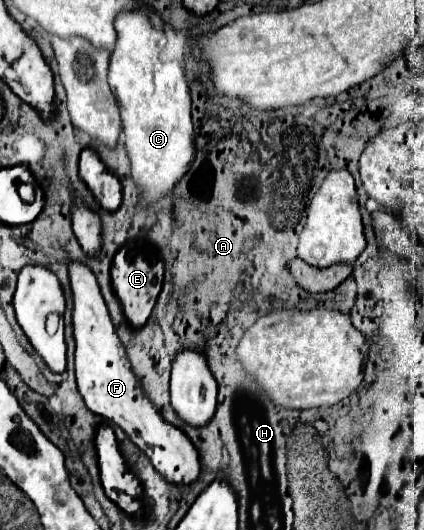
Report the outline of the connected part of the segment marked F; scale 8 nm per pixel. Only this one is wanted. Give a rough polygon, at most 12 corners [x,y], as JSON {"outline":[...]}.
{"outline":[[69,264],[77,386],[173,484],[199,454],[143,392],[93,272]]}

